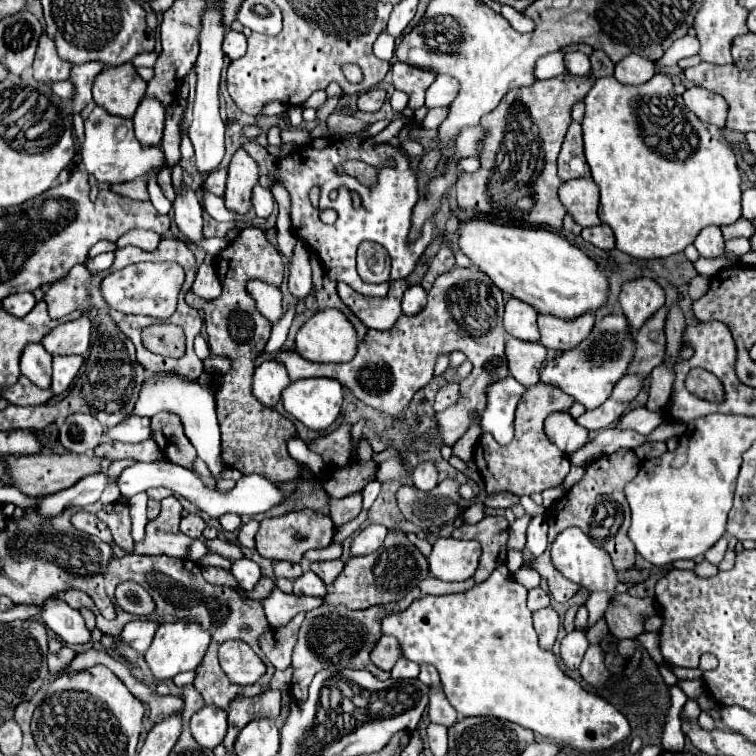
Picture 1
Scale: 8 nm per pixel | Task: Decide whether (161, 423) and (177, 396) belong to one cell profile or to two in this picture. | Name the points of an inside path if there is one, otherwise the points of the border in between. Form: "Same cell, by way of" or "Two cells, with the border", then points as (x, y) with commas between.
Two cells, with the border (150, 419), (159, 412), (178, 414), (184, 426), (184, 433), (195, 447), (198, 457)

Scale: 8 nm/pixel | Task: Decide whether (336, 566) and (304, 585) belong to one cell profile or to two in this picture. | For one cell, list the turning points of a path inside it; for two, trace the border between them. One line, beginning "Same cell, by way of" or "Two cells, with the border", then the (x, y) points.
Two cells, with the border (307, 569), (315, 572), (328, 587)

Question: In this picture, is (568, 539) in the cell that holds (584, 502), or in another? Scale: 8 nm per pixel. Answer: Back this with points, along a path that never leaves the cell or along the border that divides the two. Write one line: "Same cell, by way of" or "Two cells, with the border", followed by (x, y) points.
Two cells, with the border (549, 546), (552, 545), (555, 538), (563, 530), (571, 526), (578, 526), (597, 546), (607, 550), (611, 555), (613, 566), (618, 571)

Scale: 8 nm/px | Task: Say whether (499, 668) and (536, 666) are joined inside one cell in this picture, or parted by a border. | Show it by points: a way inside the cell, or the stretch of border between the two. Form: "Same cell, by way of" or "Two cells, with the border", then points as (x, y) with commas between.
Same cell, by way of (518, 669)

